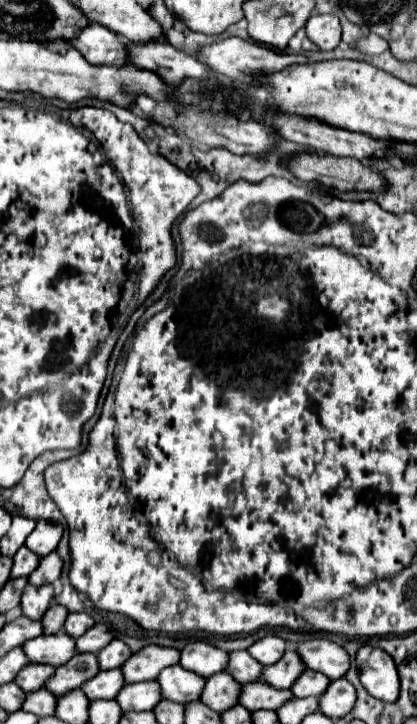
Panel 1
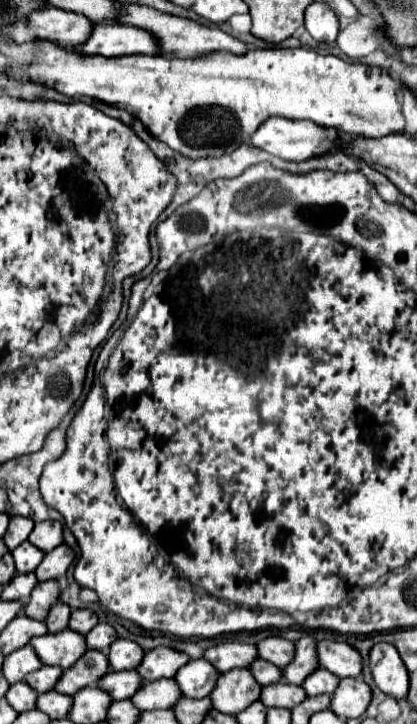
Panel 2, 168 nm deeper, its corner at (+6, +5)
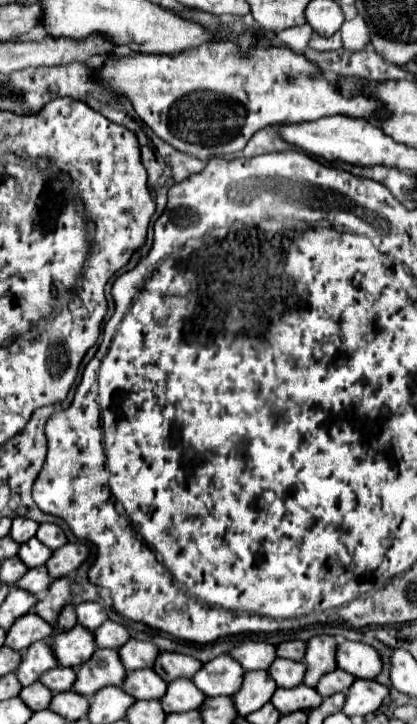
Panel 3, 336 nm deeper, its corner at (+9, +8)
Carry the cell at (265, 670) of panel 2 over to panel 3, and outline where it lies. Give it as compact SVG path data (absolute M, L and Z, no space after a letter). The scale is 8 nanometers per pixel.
M277 658L277 660L273 660L273 664L269 666L267 672L277 682L277 686L281 686L281 688L293 688L293 684L301 684L305 668L303 668L303 662Z

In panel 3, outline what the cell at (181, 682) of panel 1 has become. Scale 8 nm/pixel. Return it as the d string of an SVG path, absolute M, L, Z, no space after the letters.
M221 654L205 662L191 680L205 696L231 696L239 690L243 672L245 670L239 666L239 662L231 660L227 654Z

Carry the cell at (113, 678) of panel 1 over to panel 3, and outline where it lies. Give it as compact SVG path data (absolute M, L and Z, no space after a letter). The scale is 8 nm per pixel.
M151 668L127 672L121 688L135 700L159 700L167 690L167 682L159 680Z

